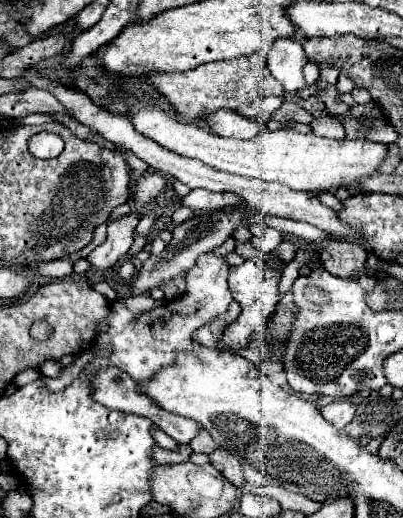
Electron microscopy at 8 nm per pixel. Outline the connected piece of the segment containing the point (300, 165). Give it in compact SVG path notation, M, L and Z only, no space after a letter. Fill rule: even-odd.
M157 107L141 109L133 117L133 125L141 135L153 139L161 147L175 151L183 157L199 159L211 165L213 169L235 173L241 177L277 181L295 191L309 191L315 195L323 191L333 191L337 187L353 187L359 177L373 175L387 155L387 149L381 143L371 143L365 139L335 141L335 139L317 137L315 133L301 135L293 129L261 131L257 137L249 141L223 139L201 127L189 125L185 121L177 121L173 115Z

